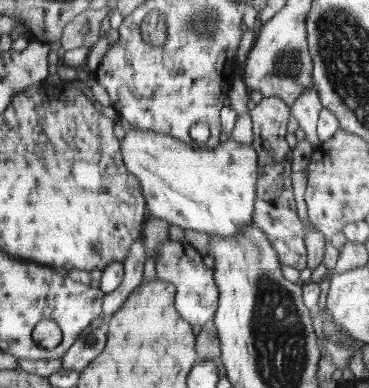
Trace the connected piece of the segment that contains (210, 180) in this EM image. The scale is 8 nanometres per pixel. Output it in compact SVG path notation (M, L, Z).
M132 128L120 140L120 151L128 172L140 181L148 215L165 219L170 224L181 226L182 229L192 229L198 233L218 237L232 237L242 227L254 224L254 203L259 172L257 153L251 144L229 138L215 148L206 148L202 145L184 143L170 134Z

